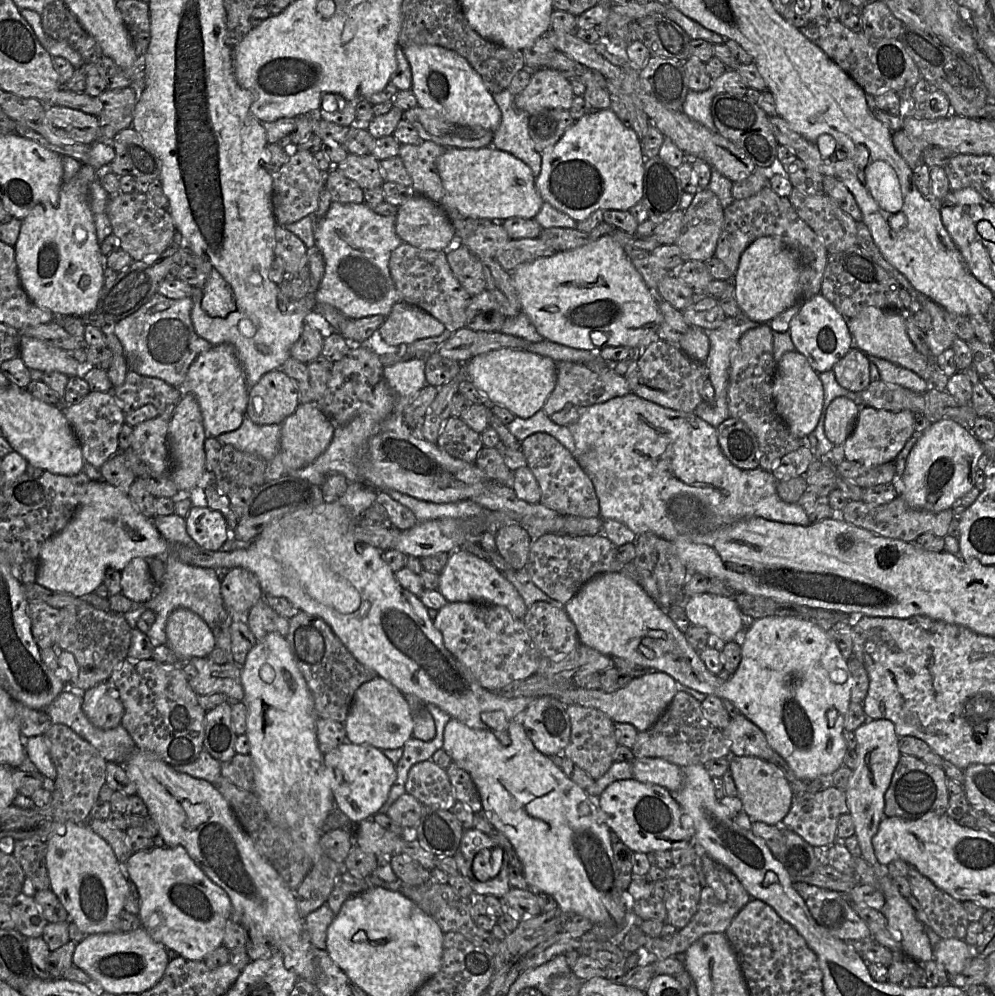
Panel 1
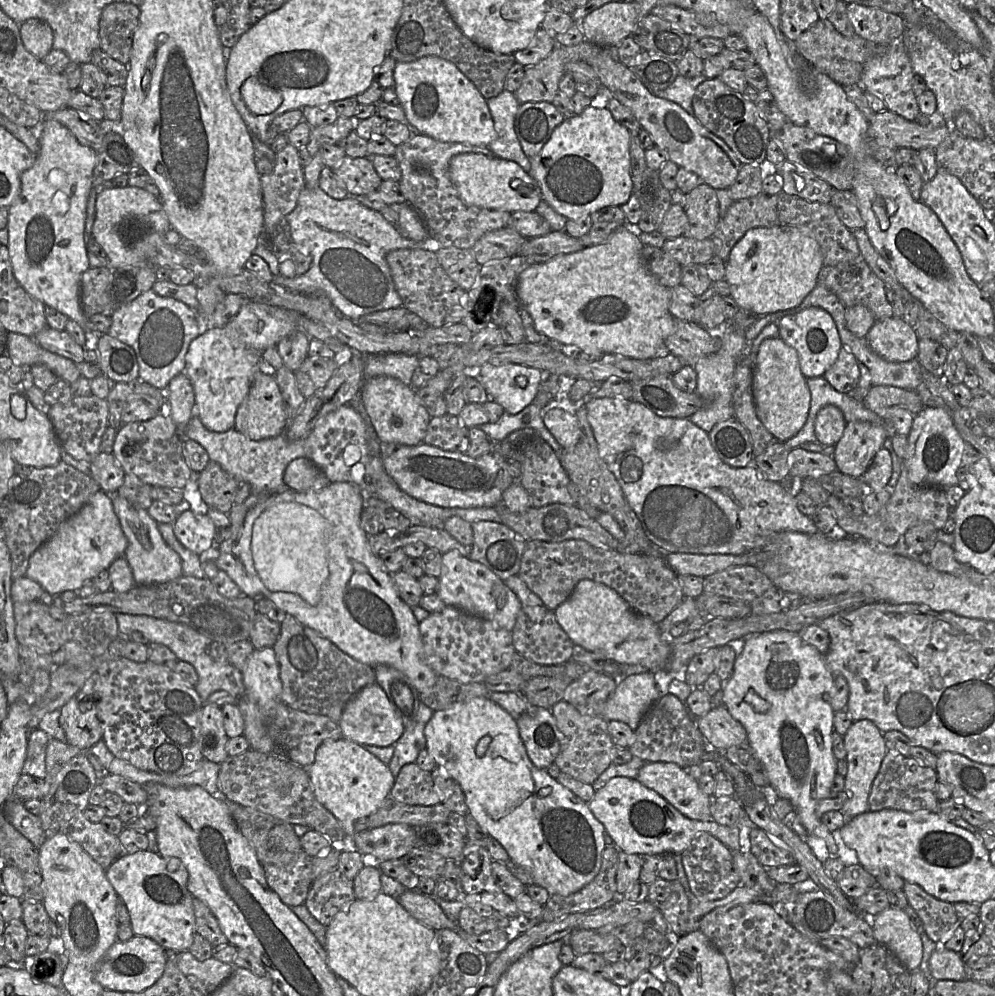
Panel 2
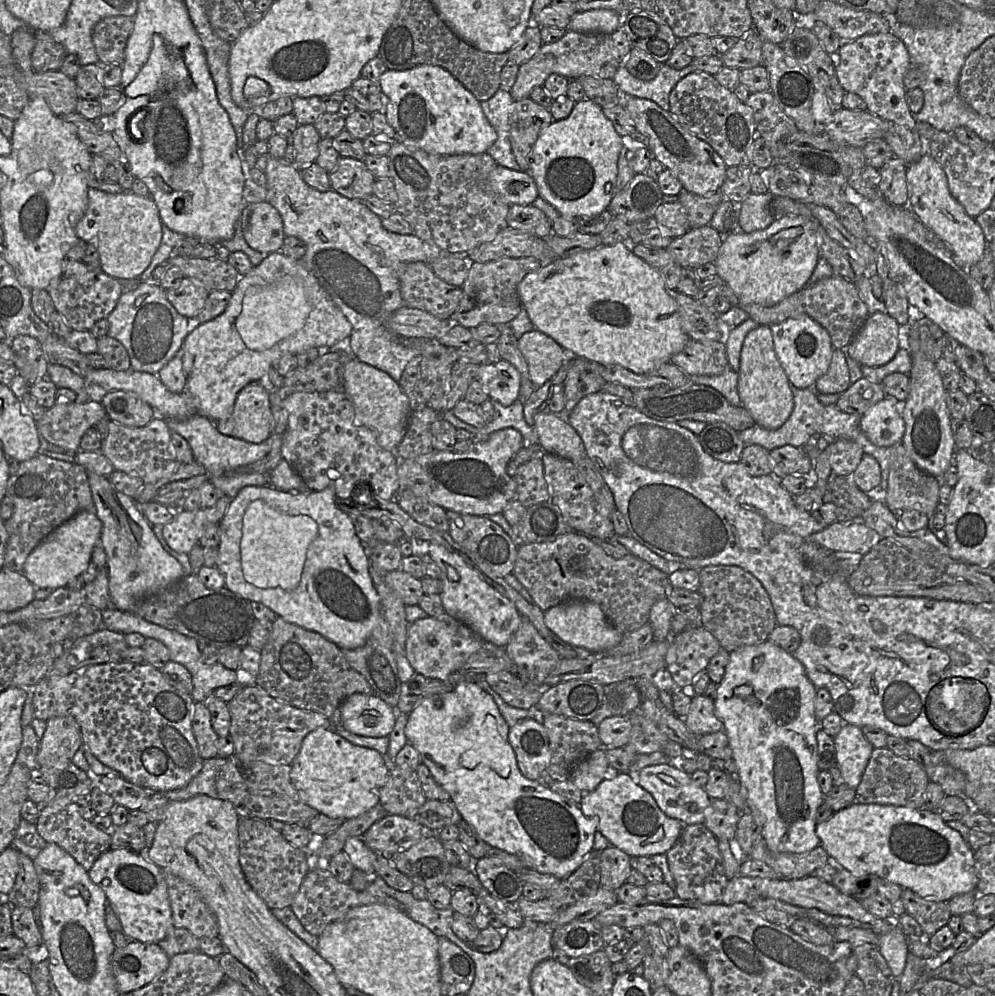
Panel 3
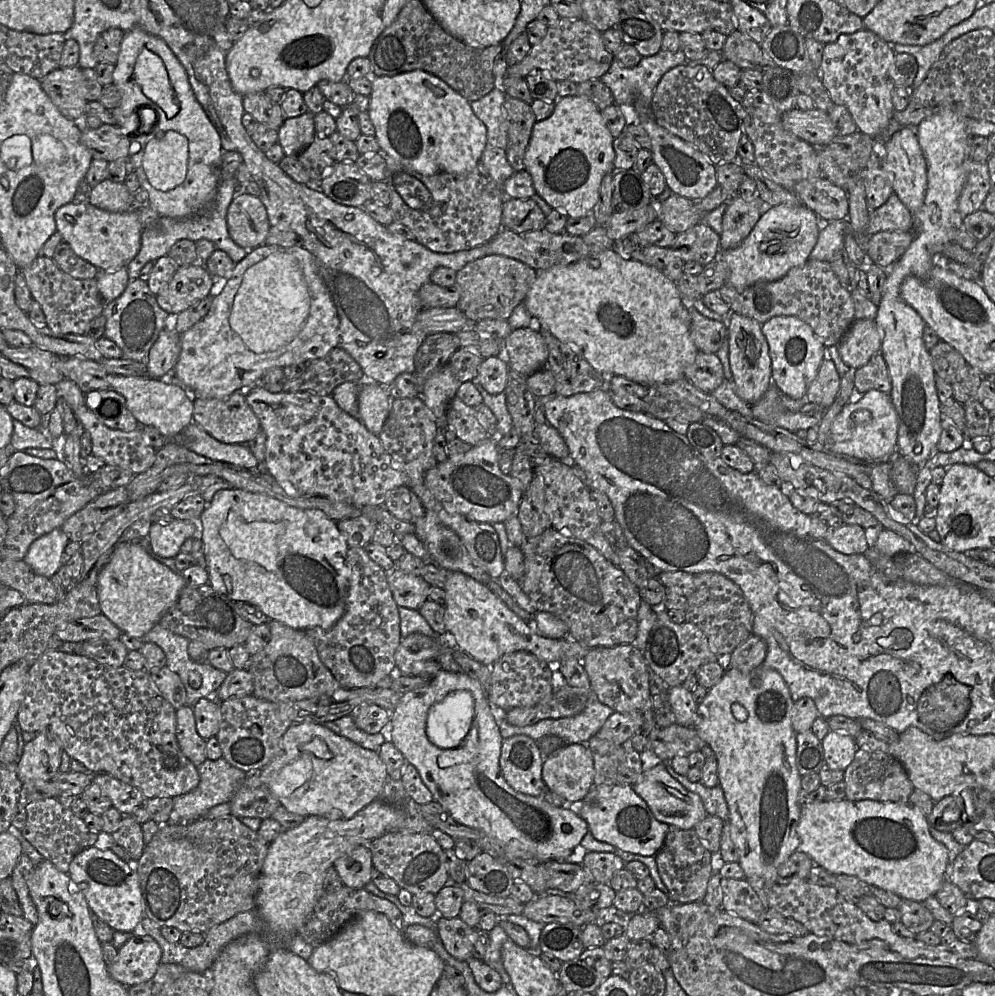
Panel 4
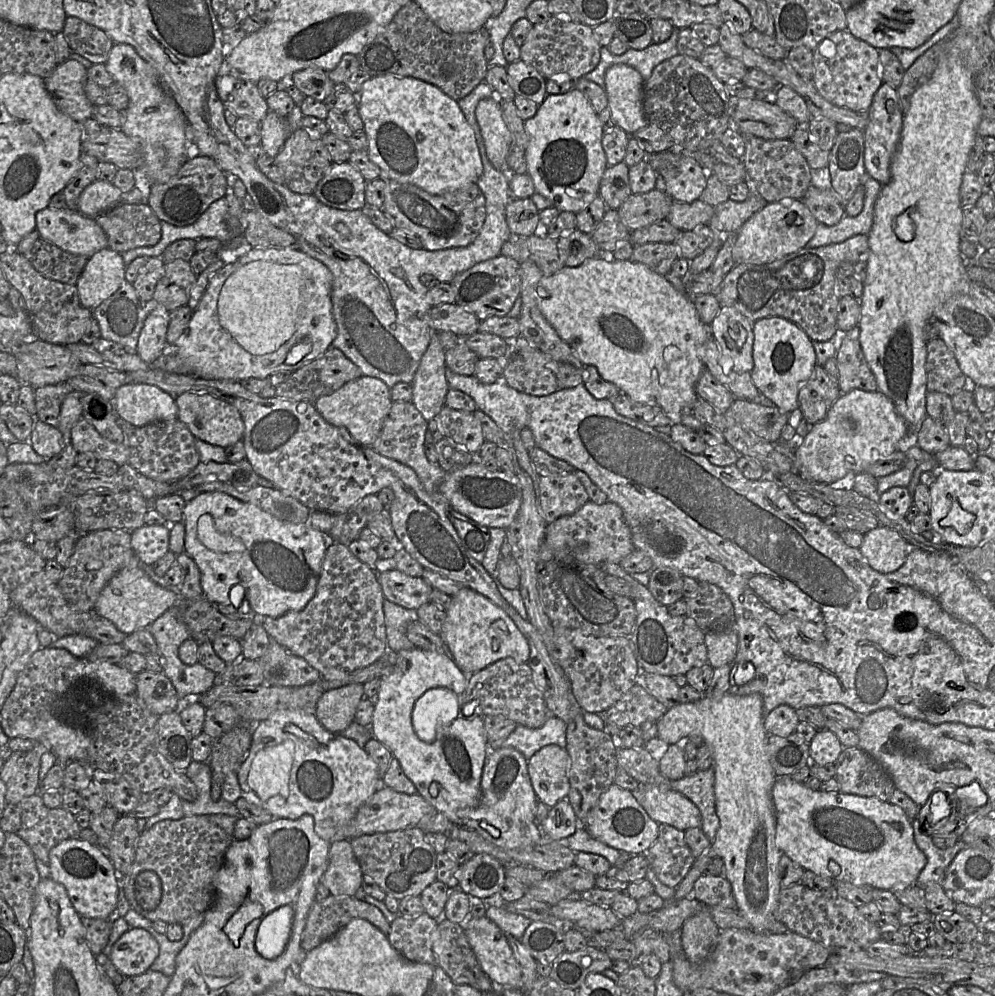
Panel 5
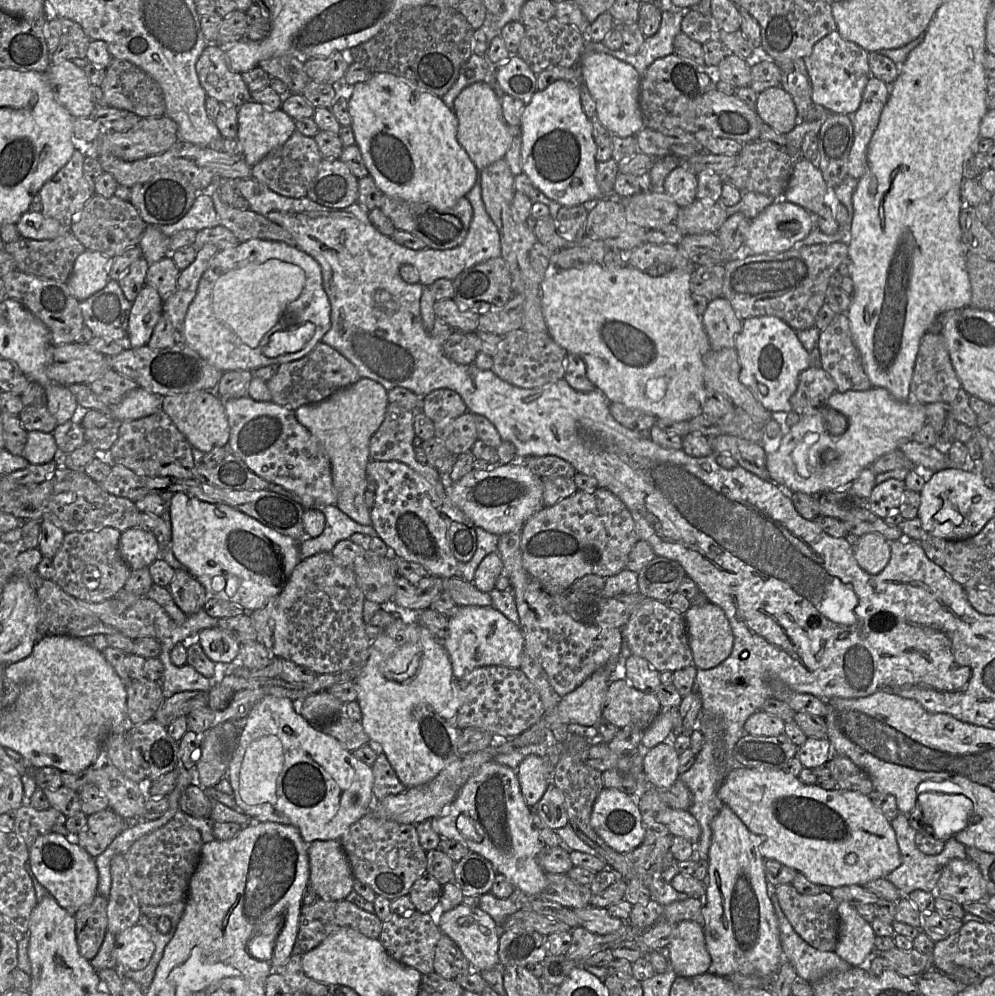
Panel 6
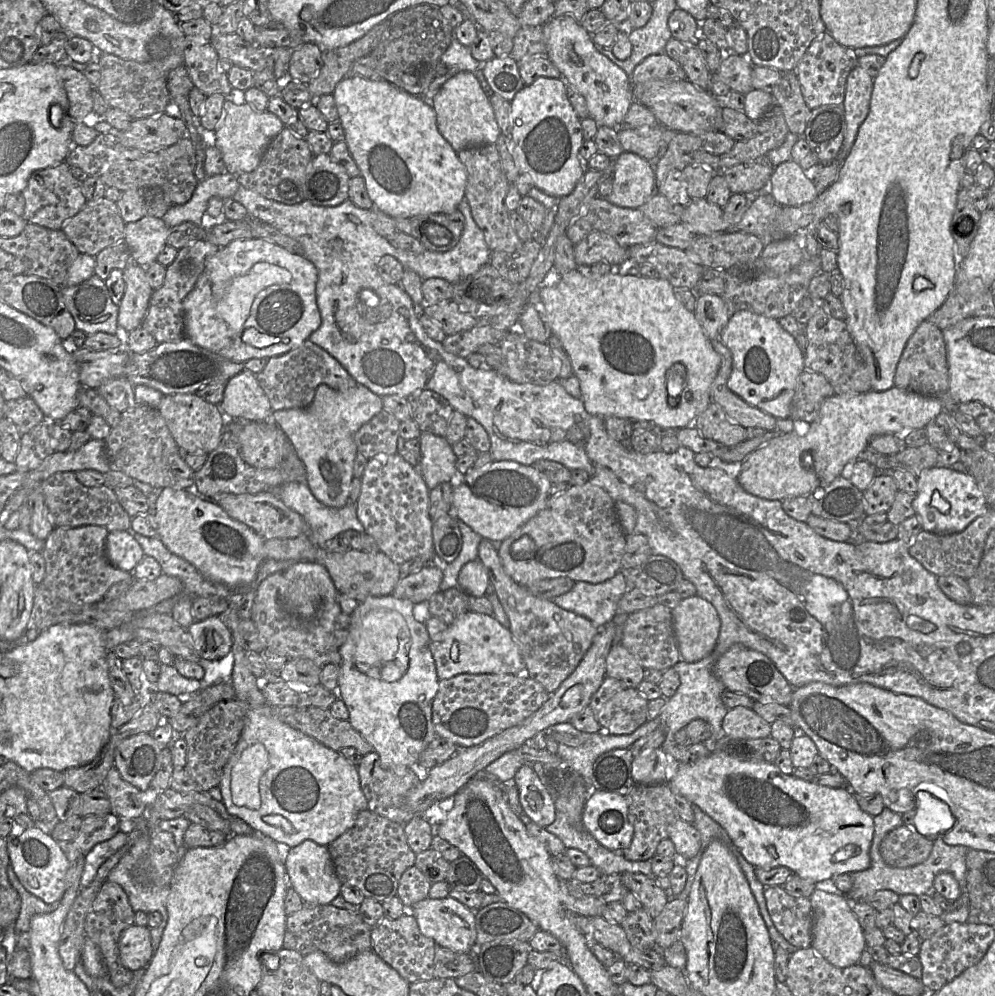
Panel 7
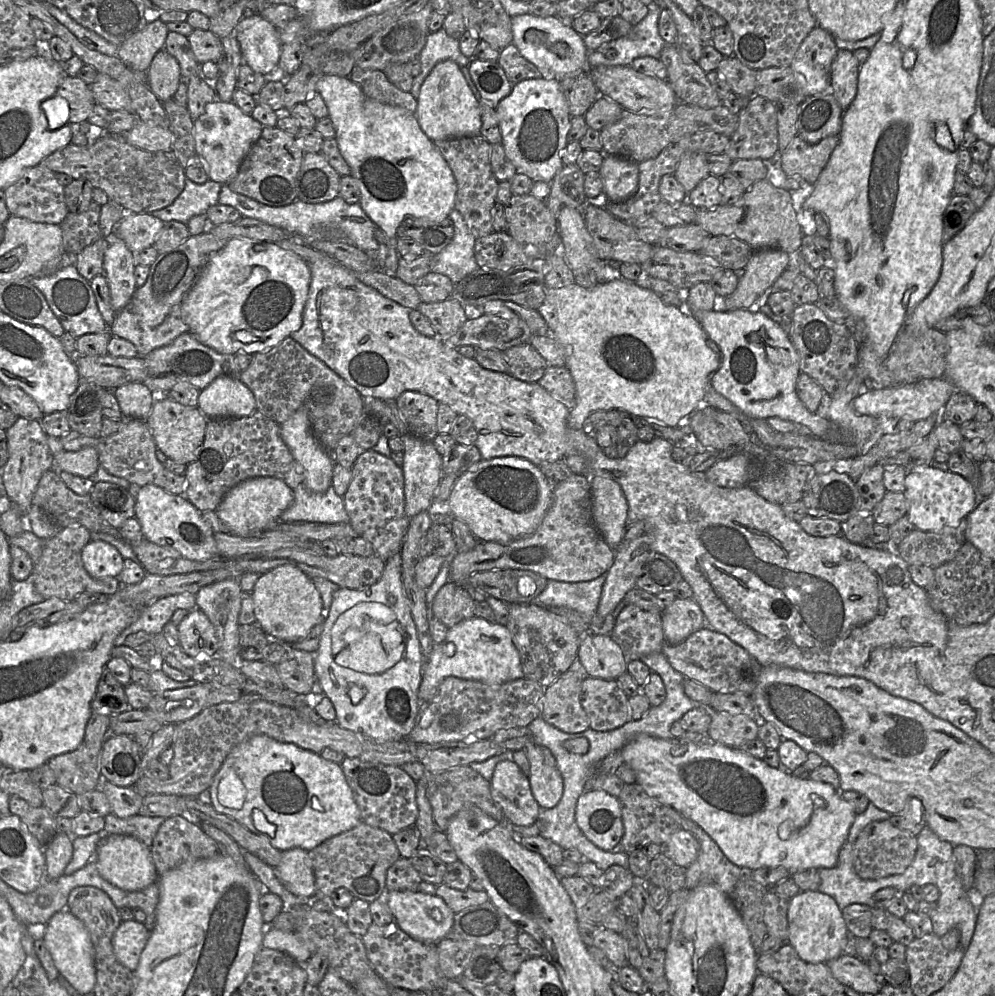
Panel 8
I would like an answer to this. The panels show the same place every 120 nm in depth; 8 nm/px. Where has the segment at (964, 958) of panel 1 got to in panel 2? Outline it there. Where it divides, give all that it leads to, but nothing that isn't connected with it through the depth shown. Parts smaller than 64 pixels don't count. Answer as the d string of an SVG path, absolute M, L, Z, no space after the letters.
M937 944L929 962L929 976L934 980L965 980L964 961L960 952Z

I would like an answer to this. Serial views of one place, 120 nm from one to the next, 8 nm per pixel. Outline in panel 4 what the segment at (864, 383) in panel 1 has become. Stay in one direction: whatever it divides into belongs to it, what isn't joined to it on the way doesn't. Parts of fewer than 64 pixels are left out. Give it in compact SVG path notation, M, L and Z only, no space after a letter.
M831 359L823 360L817 377L807 390L807 399L825 409L835 401L840 391L840 377Z

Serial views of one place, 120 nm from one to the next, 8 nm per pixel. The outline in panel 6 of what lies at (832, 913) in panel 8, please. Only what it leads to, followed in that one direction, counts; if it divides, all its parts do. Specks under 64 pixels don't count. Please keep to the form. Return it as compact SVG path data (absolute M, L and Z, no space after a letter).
M839 902L838 940L834 952L853 967L862 967L875 949L876 936L871 923L865 921L856 909Z

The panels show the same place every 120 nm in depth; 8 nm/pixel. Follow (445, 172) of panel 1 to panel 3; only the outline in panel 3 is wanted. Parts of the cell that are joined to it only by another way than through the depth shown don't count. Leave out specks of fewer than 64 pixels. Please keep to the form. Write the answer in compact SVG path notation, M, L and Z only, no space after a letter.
M497 165L490 173L490 186L498 198L508 205L533 205L539 196L534 179L524 171Z

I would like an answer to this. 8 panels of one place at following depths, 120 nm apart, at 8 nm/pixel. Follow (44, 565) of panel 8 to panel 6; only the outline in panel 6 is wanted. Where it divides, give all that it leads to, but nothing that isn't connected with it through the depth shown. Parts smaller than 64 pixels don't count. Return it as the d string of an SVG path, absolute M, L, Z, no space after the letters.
M104 527L100 530L66 533L62 545L52 558L55 573L52 580L67 594L92 603L99 603L114 597L123 589L129 578L131 569L125 563L119 552L119 530Z

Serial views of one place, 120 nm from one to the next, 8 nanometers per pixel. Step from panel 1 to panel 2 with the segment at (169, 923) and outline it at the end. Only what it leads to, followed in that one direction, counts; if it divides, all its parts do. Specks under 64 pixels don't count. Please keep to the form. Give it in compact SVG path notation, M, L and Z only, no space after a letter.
M148 849L124 853L105 871L107 879L128 909L134 935L151 938L164 949L188 951L196 934L194 896L187 887L187 870L178 858L164 858Z

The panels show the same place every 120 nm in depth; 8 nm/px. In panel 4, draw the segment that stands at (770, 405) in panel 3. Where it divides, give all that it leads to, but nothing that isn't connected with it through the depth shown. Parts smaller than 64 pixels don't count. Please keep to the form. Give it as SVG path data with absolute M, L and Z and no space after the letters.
M731 312L725 323L729 343L729 362L736 393L748 403L761 399L772 383L771 358L762 324L756 320Z

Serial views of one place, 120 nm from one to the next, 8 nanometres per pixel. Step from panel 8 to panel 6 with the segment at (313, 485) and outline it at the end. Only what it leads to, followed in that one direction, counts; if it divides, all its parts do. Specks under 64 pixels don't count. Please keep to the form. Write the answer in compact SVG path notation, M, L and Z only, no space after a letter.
M360 378L319 403L294 410L297 421L319 441L329 457L333 487L337 494L336 507L357 523L366 526L371 525L370 509L364 500L367 466L371 461L369 443L384 420L389 404L387 392L378 382Z

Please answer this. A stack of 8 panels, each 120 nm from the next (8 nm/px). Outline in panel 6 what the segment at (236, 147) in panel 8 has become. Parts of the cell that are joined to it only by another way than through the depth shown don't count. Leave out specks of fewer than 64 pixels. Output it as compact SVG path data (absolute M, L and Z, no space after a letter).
M253 101L238 107L235 140L251 167L284 144L295 130L295 120L281 109L269 109Z

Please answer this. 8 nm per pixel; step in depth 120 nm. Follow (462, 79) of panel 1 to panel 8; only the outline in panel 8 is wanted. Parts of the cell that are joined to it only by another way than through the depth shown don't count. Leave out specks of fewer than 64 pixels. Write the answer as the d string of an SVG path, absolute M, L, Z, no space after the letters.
M324 74L316 84L316 93L319 93L324 99L333 126L335 128L335 138L341 155L351 168L351 175L357 180L360 191L359 204L367 216L375 223L377 227L382 229L388 237L397 237L397 229L404 223L406 219L411 220L431 220L442 221L449 216L455 206L455 197L457 184L451 168L443 158L434 142L422 131L415 116L415 113L408 111L399 106L383 104L365 96L362 89L349 77L340 77L335 75Z

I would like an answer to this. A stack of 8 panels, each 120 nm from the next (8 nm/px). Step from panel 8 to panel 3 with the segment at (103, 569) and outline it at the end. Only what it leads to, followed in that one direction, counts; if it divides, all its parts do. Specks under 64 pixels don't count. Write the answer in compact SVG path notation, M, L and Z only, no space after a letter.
M222 496L213 507L198 511L181 509L171 522L163 525L162 534L167 545L175 552L188 554L198 544L207 524L220 522L231 499Z

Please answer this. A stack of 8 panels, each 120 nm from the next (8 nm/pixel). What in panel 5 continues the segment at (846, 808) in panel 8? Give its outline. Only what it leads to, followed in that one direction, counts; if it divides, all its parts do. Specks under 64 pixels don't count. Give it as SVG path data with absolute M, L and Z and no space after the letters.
M790 776L777 778L772 789L772 799L776 811L776 845L805 870L834 882L848 882L855 886L887 891L916 885L927 859L915 843L912 820L899 806L876 797L812 790Z

